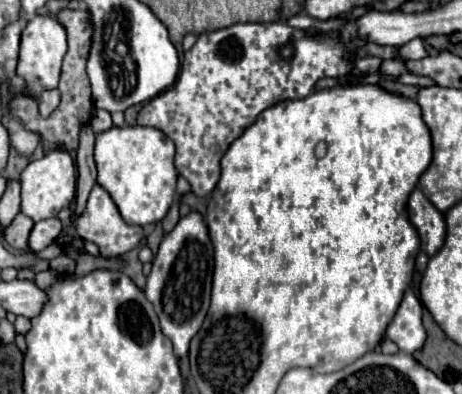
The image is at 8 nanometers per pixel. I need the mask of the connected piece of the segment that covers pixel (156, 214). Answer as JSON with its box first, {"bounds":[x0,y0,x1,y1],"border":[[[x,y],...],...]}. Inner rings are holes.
{"bounds":[95,127,177,225],"border":[[[111,127],[99,133],[95,139],[95,163],[97,163],[97,183],[109,191],[111,199],[119,207],[121,217],[129,225],[149,225],[159,223],[173,199],[177,169],[173,165],[175,145],[161,131],[153,127]]]}

